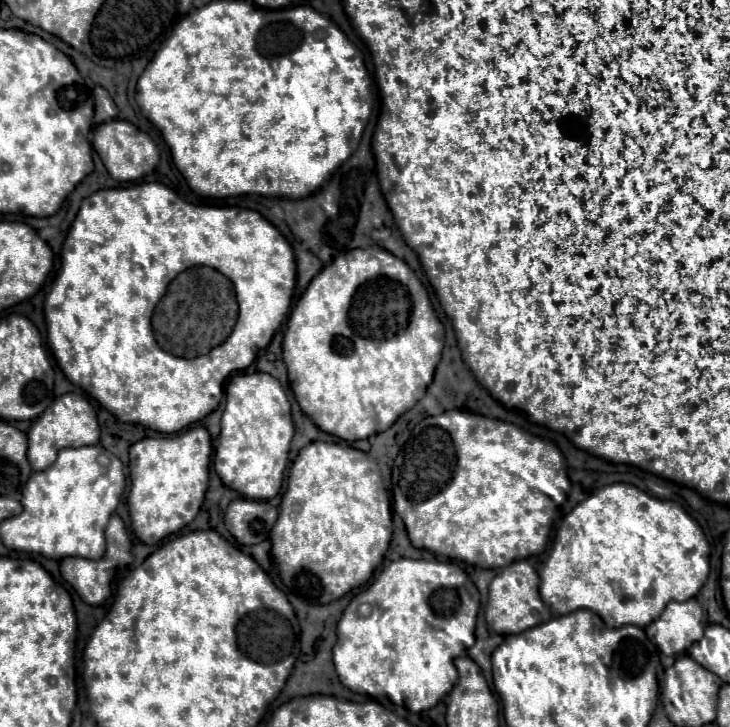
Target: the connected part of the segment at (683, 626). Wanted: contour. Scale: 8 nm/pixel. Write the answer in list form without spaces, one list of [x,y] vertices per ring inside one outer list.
[[[688,599],[688,601],[682,601],[682,603],[678,603],[678,601],[668,601],[664,613],[646,627],[646,635],[650,637],[650,641],[654,641],[654,643],[658,645],[658,649],[660,649],[664,655],[680,655],[680,653],[684,653],[694,641],[700,641],[700,639],[702,639],[704,627],[706,627],[704,609],[700,607],[700,603],[698,603],[696,599]]]

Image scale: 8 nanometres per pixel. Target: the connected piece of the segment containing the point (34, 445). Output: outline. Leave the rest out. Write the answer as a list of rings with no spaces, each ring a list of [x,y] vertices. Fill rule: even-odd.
[[[66,393],[58,397],[42,417],[38,417],[28,431],[28,461],[34,471],[42,471],[54,463],[54,457],[64,447],[82,447],[96,445],[100,439],[100,427],[96,421],[96,413],[86,397],[78,393]]]

